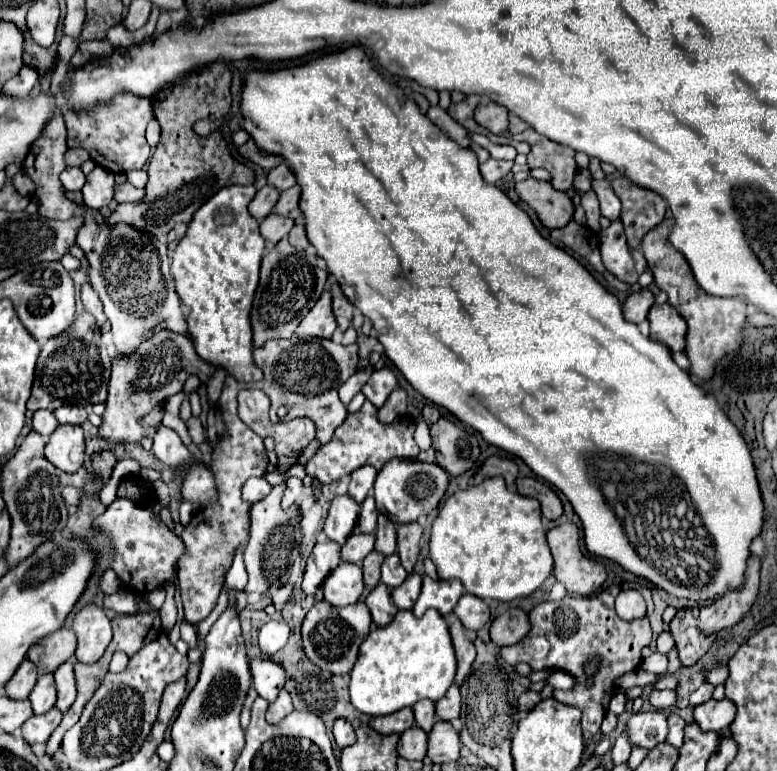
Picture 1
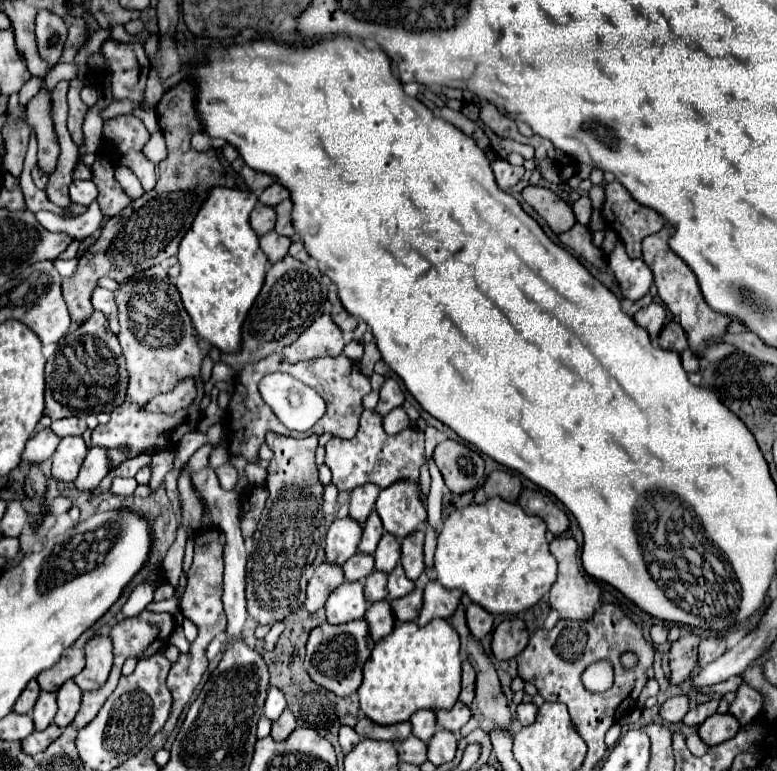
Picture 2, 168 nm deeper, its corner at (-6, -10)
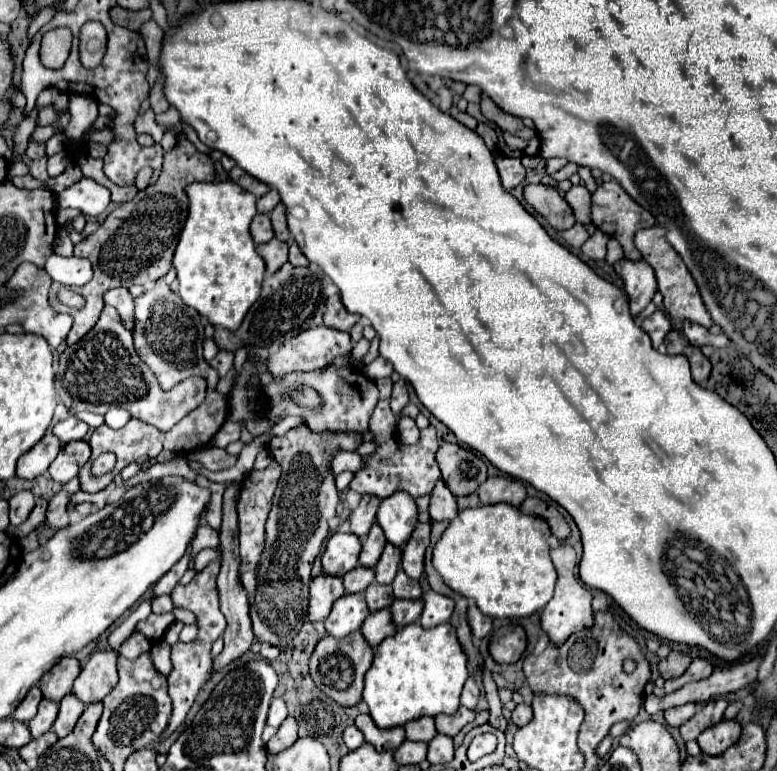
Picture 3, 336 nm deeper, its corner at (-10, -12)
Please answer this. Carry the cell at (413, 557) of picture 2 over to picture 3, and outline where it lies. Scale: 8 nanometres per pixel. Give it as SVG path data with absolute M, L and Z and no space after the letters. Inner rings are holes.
M418 523L410 541L402 549L402 569L408 577L420 579L424 573L424 551L430 545L430 523Z

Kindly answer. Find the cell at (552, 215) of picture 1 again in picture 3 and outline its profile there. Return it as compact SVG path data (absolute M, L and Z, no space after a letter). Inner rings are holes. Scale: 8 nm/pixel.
M526 185L524 199L542 215L556 231L570 229L576 219L572 207L566 203L564 197L554 187L546 185Z

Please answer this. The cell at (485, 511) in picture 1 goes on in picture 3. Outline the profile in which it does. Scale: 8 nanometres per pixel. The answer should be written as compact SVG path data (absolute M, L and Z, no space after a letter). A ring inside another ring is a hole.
M508 503L464 509L436 543L432 563L450 589L474 599L488 617L528 617L540 611L554 593L556 571L550 561L550 535L544 519L524 515Z

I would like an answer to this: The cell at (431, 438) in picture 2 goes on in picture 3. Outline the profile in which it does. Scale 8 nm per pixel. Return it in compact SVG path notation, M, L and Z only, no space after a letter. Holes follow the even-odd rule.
M438 479L430 501L430 521L452 521L456 515L456 497L450 493L446 483Z

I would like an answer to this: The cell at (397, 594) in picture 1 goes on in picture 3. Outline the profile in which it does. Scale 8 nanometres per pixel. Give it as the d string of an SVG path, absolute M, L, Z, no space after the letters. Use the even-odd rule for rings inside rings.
M394 599L390 611L396 627L406 627L410 623L416 623L418 617L422 615L424 609L424 599Z

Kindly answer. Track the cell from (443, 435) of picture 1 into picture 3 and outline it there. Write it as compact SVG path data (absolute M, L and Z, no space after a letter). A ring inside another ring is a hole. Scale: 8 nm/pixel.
M442 443L436 461L442 479L454 495L470 495L488 479L486 463L474 451L456 443Z

